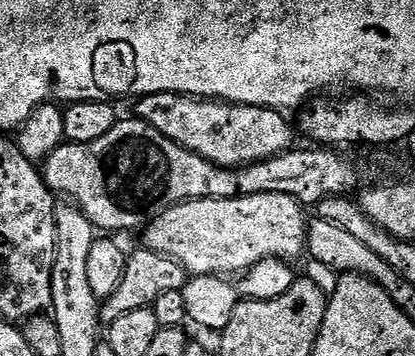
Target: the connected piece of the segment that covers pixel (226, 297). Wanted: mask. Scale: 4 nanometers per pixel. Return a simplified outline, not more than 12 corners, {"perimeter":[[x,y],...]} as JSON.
{"perimeter":[[265,258],[241,278],[192,276],[183,289],[190,322],[220,333],[241,297],[274,300],[297,275]]}

